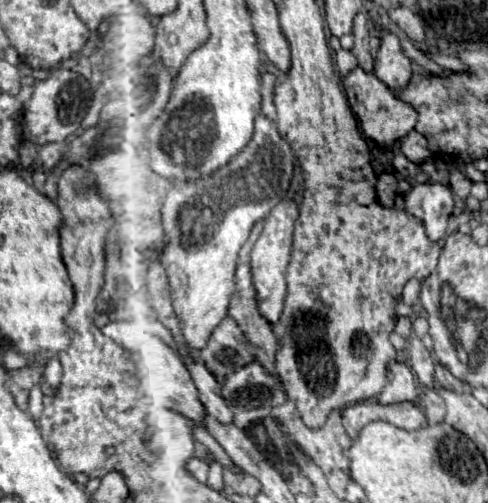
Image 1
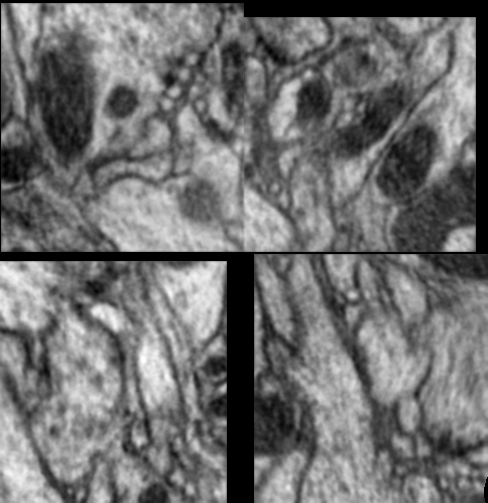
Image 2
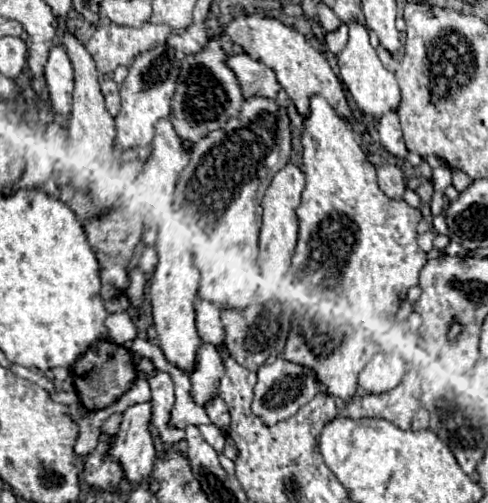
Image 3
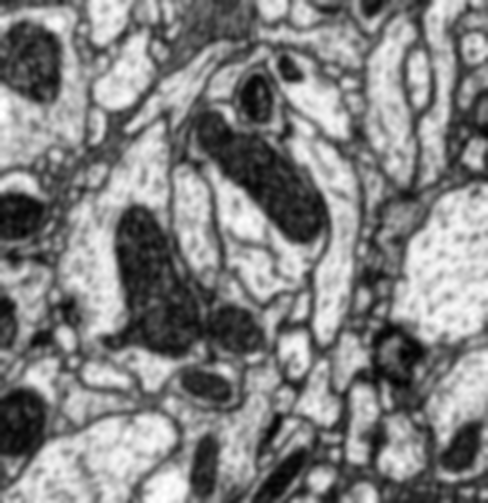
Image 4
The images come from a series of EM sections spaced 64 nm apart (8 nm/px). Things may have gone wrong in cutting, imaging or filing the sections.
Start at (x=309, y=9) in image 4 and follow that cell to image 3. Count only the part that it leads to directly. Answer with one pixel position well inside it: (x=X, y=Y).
(x=133, y=13)

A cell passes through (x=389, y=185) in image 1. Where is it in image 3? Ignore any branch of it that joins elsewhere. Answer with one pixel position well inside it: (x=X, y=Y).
(x=391, y=180)

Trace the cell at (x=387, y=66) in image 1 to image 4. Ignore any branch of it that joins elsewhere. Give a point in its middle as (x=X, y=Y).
(x=108, y=6)

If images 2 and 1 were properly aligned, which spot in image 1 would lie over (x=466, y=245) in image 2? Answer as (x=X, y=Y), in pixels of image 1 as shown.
(x=243, y=230)

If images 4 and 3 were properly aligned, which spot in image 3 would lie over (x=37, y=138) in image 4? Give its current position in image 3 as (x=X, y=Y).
(x=456, y=141)

